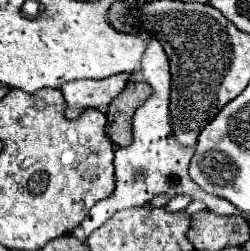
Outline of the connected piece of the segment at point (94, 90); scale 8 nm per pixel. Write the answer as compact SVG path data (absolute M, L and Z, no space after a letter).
M113 75L109 79L85 79L77 83L65 83L61 93L65 97L65 115L77 119L85 109L107 111L109 103L125 89L129 75Z

